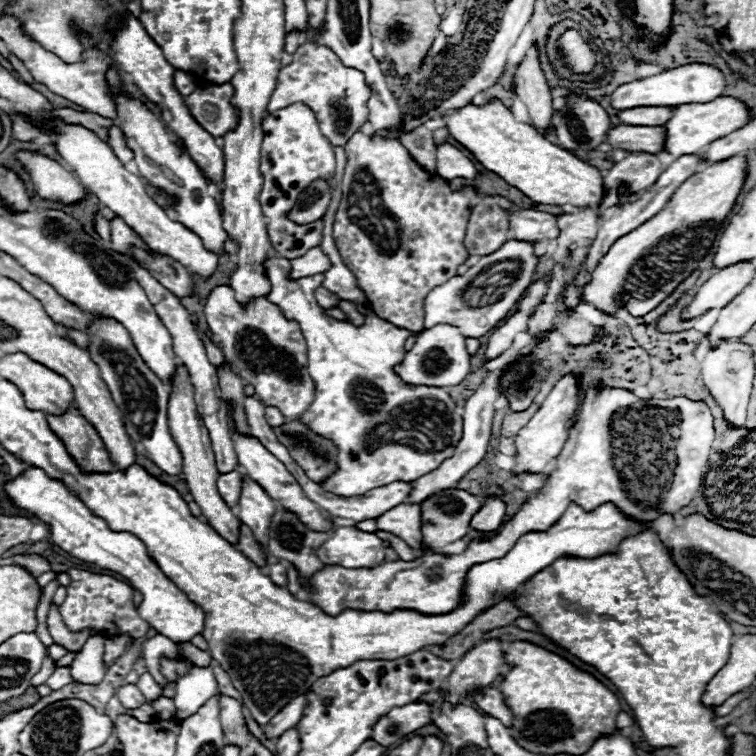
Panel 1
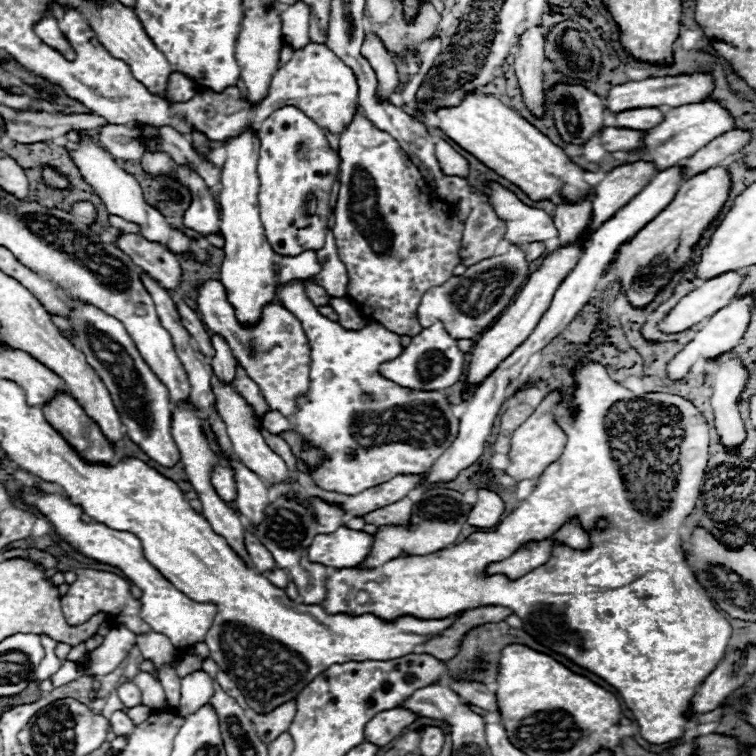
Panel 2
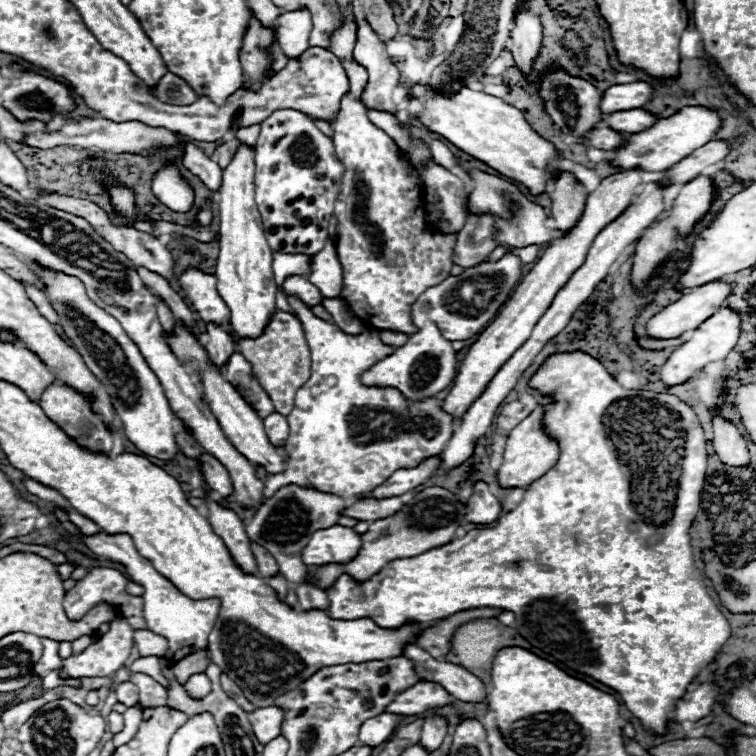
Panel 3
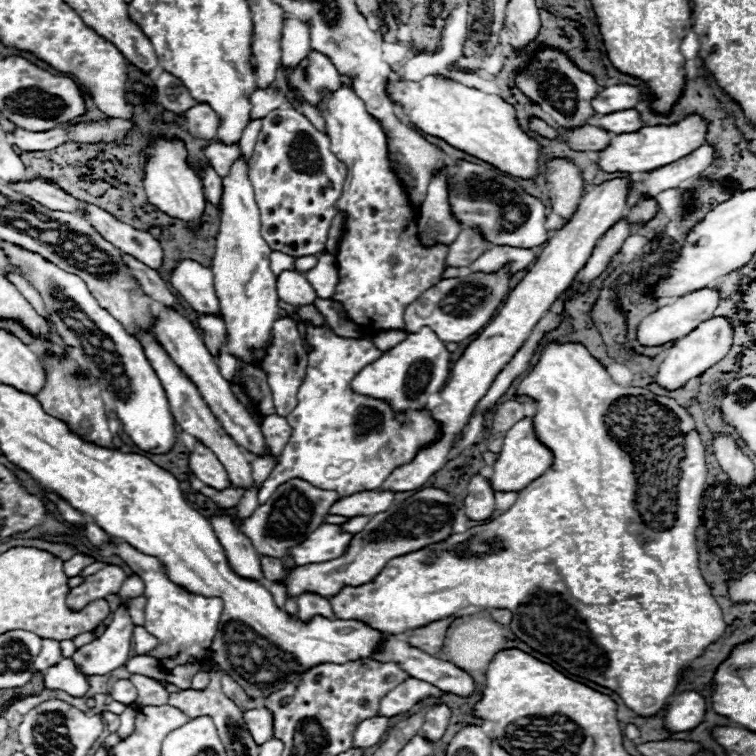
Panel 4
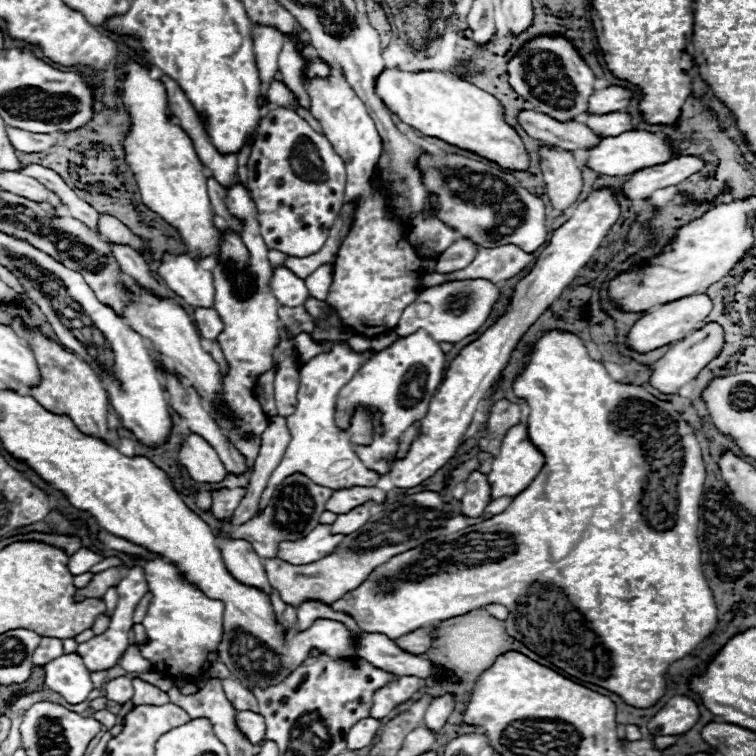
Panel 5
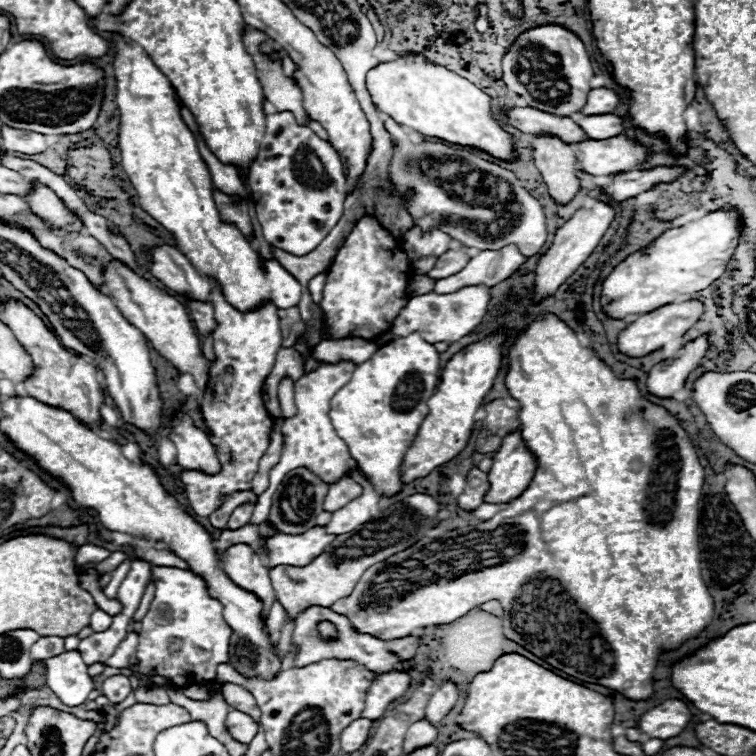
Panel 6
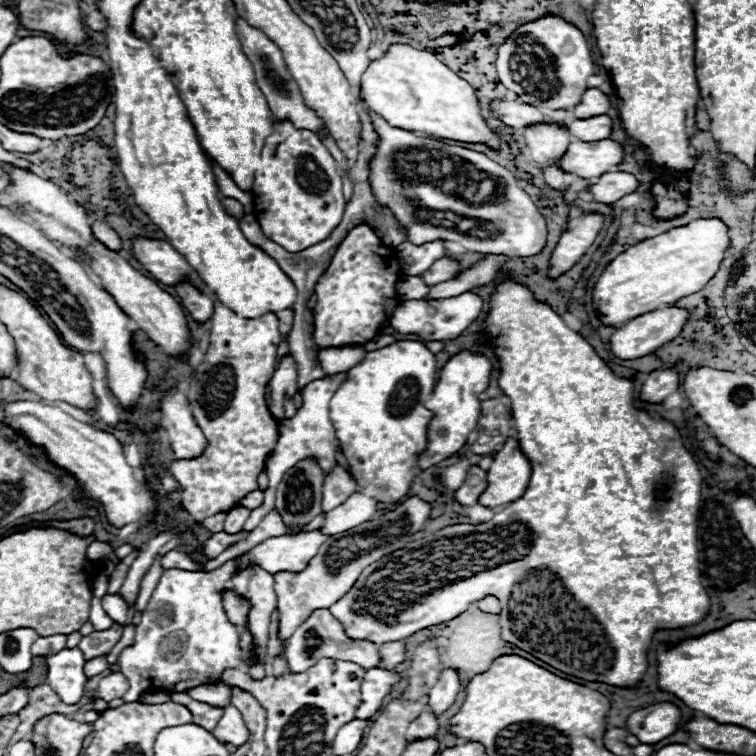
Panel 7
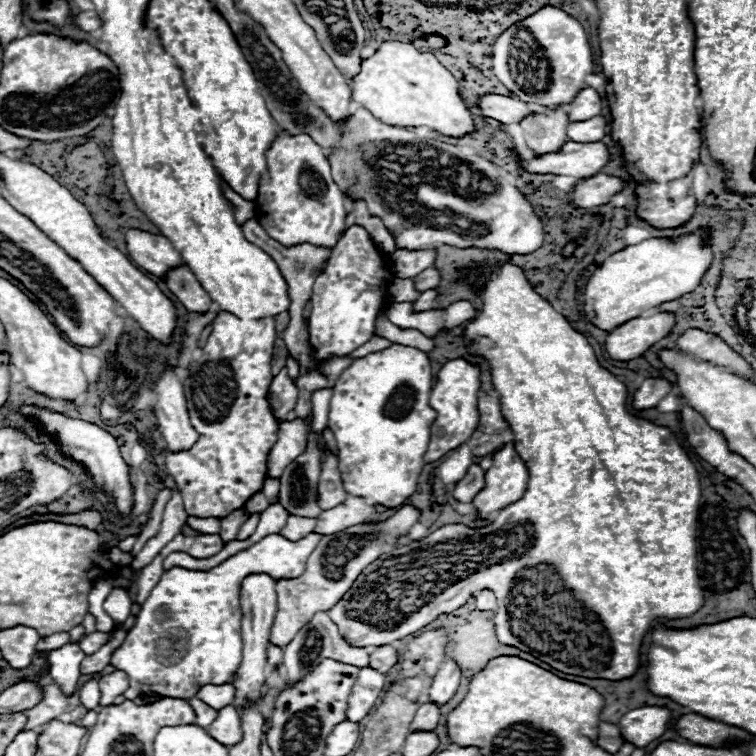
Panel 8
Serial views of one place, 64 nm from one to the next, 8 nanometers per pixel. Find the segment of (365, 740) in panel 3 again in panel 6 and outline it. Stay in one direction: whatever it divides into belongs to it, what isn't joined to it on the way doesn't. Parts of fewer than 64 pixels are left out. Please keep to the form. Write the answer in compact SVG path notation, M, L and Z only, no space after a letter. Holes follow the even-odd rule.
M358 718L350 726L346 726L340 734L342 752L350 754L350 752L362 748L366 744L366 740L370 738L370 730L372 730L372 720L368 720L368 718Z

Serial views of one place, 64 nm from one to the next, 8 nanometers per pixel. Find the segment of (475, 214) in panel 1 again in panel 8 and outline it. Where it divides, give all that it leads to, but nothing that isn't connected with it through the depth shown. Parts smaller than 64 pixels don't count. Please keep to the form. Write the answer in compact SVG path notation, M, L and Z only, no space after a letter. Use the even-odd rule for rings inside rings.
M426 268L424 272L420 272L416 278L414 278L414 284L418 290L430 290L430 288L436 288L438 284L442 282L442 276L440 276L440 270L438 268Z

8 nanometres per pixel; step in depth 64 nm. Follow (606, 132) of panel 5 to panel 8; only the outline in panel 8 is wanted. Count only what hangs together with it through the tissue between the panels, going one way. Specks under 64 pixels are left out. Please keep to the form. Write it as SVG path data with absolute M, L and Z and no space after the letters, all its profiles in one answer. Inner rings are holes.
M594 116L590 120L582 122L570 122L568 124L568 138L578 140L578 142L594 142L602 140L606 136L606 118Z

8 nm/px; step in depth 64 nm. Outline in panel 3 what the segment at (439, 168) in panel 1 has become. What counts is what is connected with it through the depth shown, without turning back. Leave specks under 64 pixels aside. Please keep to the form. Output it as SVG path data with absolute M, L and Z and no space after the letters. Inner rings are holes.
M430 140L428 144L430 144L436 164L440 164L446 170L452 170L454 166L458 166L458 164L454 164L454 156L450 156L450 148L446 144L442 144L440 140Z

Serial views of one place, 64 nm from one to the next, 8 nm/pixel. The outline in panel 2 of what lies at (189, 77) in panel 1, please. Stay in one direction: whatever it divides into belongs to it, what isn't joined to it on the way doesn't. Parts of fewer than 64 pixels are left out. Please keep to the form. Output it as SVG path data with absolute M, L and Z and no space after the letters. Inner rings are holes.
M180 72L170 74L168 88L166 88L166 96L170 96L170 100L186 102L194 96L194 92L196 92L196 84L188 76L184 76Z

